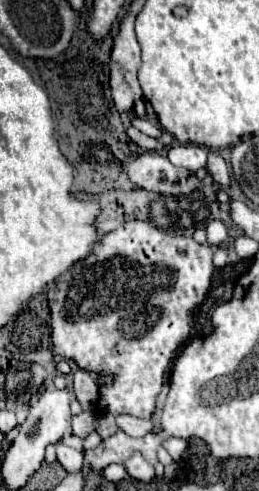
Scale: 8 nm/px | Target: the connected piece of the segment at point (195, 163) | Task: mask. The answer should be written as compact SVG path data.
M171 145L169 153L167 153L169 161L175 167L185 167L191 171L197 171L201 167L205 167L207 163L207 151L201 149L199 145Z

